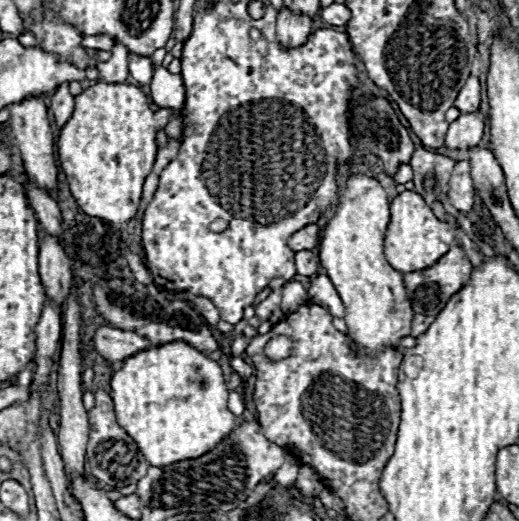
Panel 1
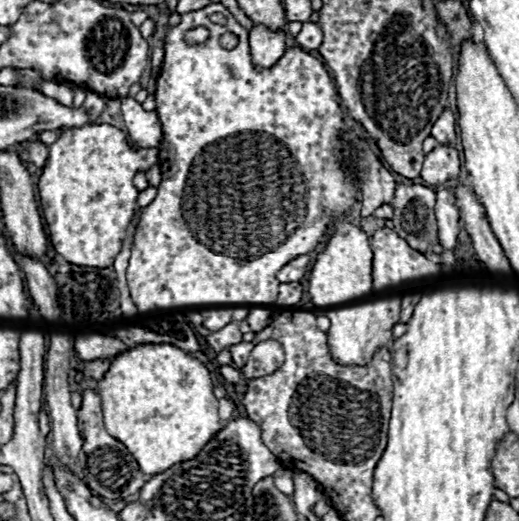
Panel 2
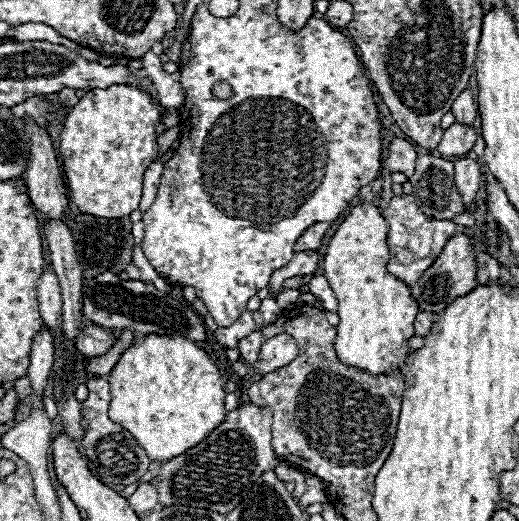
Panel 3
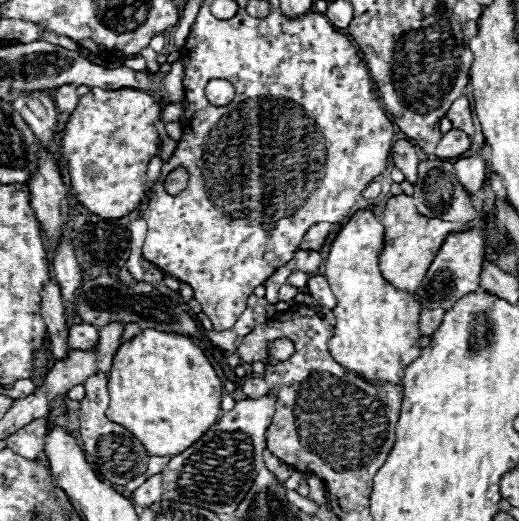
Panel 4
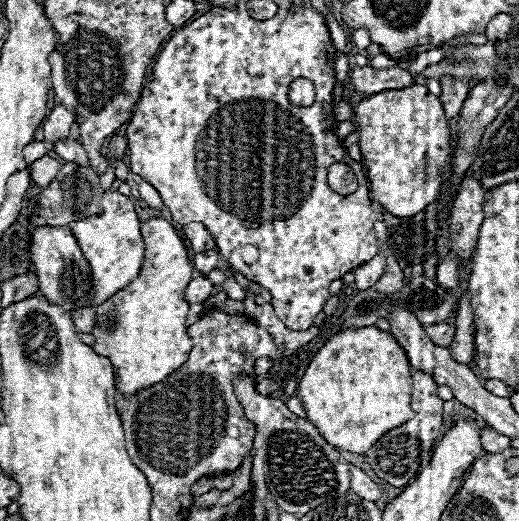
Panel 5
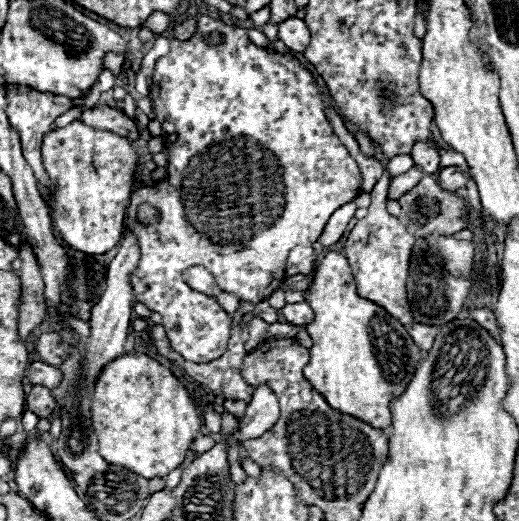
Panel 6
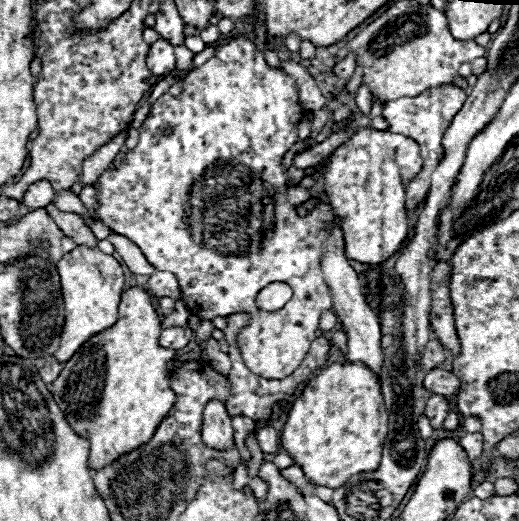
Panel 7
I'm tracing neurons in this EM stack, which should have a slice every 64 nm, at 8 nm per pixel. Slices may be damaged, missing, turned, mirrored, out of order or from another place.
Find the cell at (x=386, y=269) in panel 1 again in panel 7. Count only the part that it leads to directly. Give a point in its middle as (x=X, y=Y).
(x=115, y=390)

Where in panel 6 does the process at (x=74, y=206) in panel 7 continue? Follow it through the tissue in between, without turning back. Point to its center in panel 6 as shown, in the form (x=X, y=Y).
(x=403, y=163)

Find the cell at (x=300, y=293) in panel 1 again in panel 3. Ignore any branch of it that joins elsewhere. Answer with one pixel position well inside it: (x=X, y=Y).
(x=286, y=299)

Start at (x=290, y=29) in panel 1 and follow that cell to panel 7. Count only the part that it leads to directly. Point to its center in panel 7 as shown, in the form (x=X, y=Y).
(x=194, y=11)

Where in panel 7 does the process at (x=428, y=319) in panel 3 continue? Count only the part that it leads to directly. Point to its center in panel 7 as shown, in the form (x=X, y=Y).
(x=48, y=368)

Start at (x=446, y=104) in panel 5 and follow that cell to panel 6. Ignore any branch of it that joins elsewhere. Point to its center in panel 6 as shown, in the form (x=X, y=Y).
(x=33, y=114)

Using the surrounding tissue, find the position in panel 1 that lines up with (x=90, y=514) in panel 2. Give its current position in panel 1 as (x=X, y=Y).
(x=93, y=499)

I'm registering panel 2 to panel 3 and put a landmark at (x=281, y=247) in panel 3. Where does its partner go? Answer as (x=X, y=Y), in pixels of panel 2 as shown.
(x=266, y=279)

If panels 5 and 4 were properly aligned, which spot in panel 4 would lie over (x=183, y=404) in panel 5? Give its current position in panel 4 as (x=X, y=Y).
(x=335, y=404)

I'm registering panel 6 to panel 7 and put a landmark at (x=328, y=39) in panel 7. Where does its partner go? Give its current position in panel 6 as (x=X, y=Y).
(x=123, y=26)

